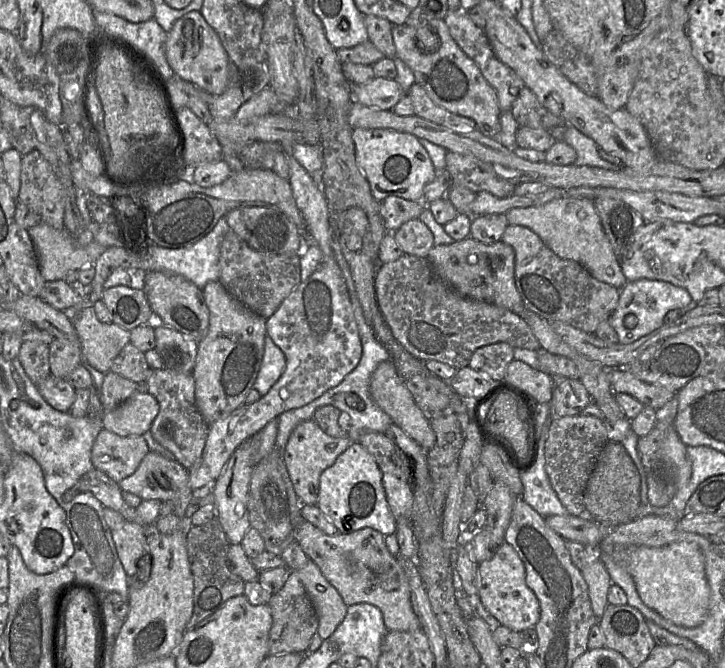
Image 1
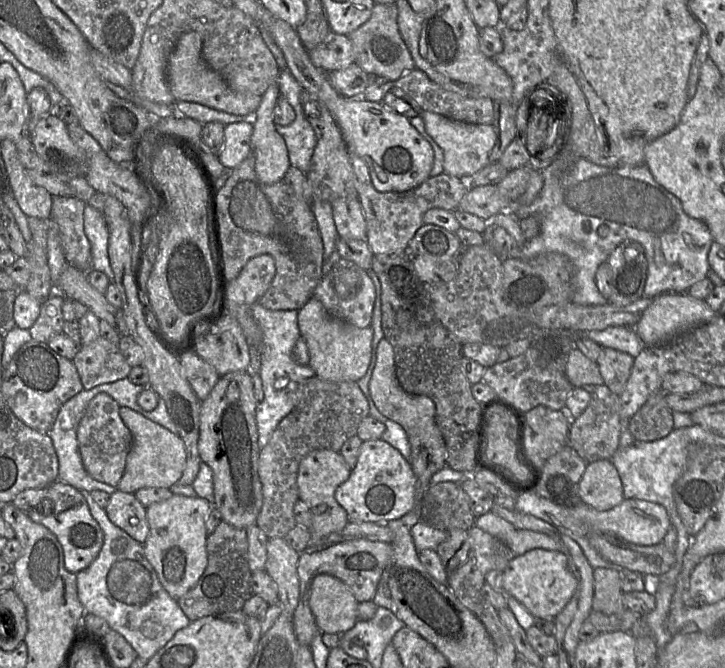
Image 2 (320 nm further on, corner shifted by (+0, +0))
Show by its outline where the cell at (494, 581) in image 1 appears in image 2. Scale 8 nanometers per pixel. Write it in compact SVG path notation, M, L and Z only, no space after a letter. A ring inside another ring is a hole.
M532 549L513 557L502 571L503 592L516 598L536 618L555 618L571 600L576 588L577 580L562 551Z

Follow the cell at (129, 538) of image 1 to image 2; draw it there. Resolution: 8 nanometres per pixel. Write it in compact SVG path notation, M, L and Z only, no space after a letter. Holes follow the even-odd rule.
M117 489L110 495L105 511L113 524L144 544L149 534L146 509L134 493Z

